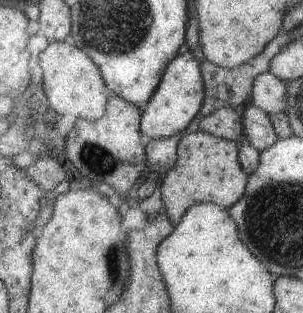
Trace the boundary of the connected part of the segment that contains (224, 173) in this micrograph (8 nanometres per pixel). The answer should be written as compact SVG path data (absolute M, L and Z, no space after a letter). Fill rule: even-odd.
M200 130L181 139L178 146L178 161L160 183L166 213L175 226L182 222L182 218L194 204L212 202L218 204L220 208L230 209L242 200L250 175L242 166L239 146L239 142Z

